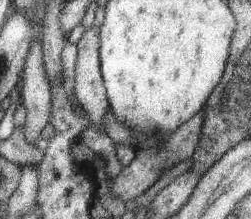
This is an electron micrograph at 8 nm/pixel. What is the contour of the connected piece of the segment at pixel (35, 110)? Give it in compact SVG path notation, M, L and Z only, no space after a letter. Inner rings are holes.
M41 37L31 43L27 55L27 65L24 66L20 97L26 107L27 116L23 130L25 138L36 146L42 129L48 125L51 118L51 83L45 70L43 45Z

